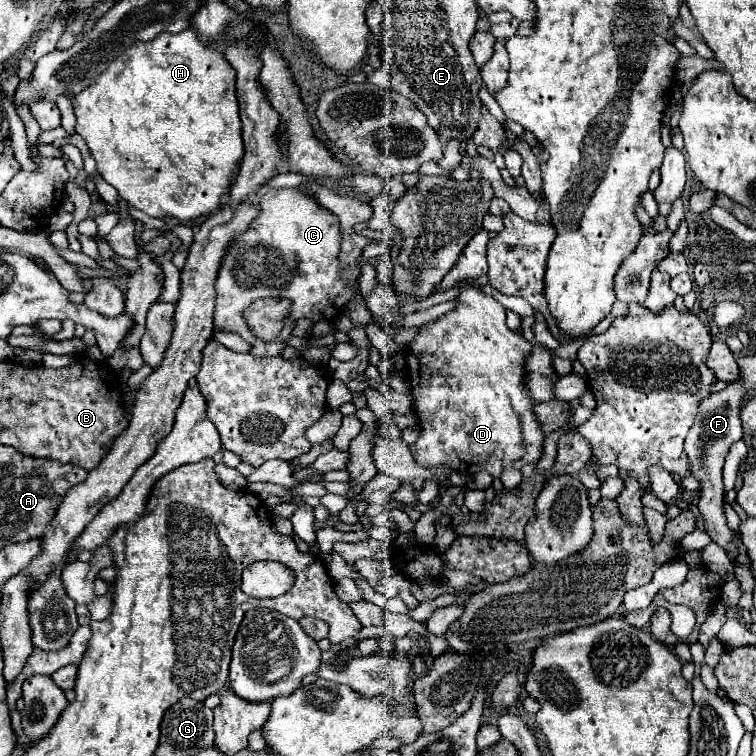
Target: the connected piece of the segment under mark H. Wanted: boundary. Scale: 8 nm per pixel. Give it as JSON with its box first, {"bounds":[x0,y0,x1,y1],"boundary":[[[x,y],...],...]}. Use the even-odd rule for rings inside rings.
{"bounds":[76,29,244,225],"boundary":[[[186,29],[182,33],[160,33],[156,39],[148,43],[136,43],[130,47],[122,57],[114,59],[110,67],[98,77],[94,85],[90,85],[86,91],[76,95],[76,133],[82,135],[86,141],[92,157],[96,159],[98,173],[104,177],[106,183],[110,183],[120,199],[124,199],[128,205],[148,213],[150,217],[176,217],[182,225],[194,225],[196,219],[216,211],[220,207],[220,199],[230,191],[242,155],[244,155],[244,141],[242,141],[242,125],[240,125],[240,113],[238,113],[238,101],[236,101],[236,71],[230,67],[230,63],[224,59],[224,55],[208,43],[202,43],[198,39],[198,33],[194,29]]]}

